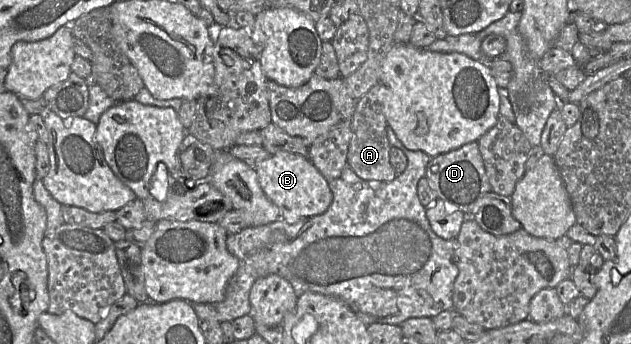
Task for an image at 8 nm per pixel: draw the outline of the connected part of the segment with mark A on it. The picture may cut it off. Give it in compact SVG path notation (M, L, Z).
M380 84L374 85L356 102L351 119L351 140L347 155L347 165L364 180L392 181L397 176L390 163L391 144L387 135L387 120L380 101Z

